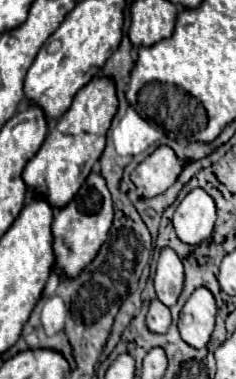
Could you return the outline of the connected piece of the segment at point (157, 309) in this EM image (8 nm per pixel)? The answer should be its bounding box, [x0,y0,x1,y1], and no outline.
[147,299,171,333]

